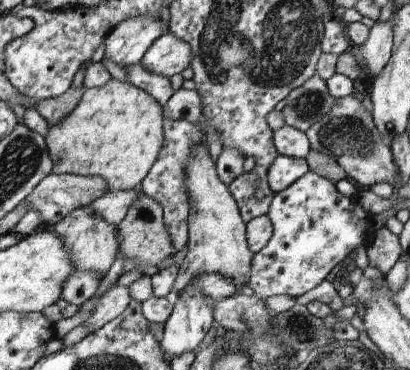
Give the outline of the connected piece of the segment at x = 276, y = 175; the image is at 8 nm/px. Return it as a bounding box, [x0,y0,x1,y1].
[267,154,310,193]

